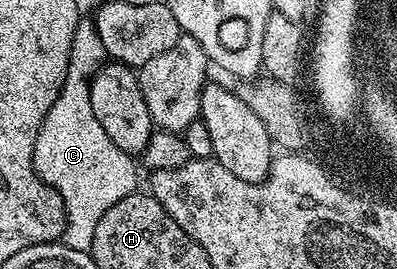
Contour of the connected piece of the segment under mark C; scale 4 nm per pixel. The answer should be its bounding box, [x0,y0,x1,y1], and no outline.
[34,18,139,252]

